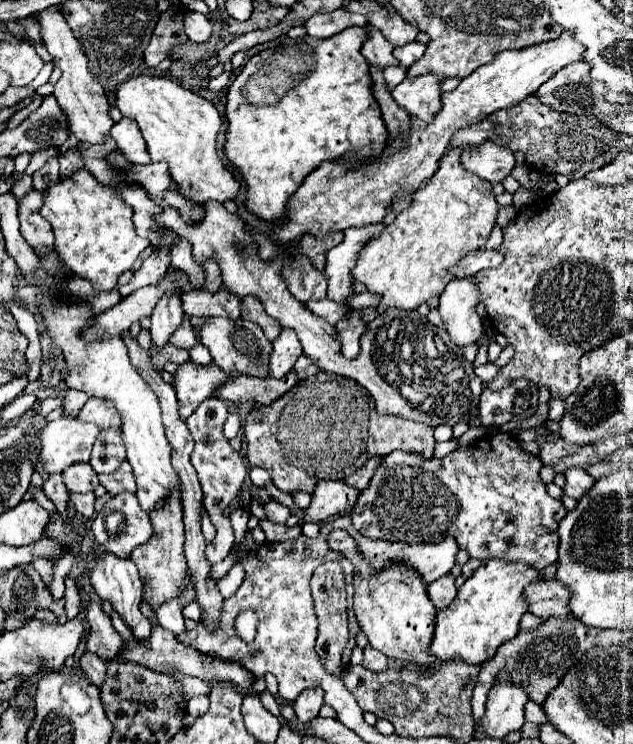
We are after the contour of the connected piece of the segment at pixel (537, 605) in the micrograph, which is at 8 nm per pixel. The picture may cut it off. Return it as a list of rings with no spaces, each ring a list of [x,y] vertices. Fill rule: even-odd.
[[[537,580],[527,584],[523,590],[523,598],[529,606],[529,612],[539,618],[569,614],[569,590],[557,584],[557,580]]]

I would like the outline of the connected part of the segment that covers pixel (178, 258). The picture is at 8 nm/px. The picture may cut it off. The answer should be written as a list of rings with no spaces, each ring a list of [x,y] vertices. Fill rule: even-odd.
[[[175,236],[173,242],[177,242],[177,244],[173,244],[173,250],[171,250],[171,264],[177,268],[185,268],[185,272],[189,272],[193,276],[193,280],[201,282],[201,268],[197,268],[197,264],[193,264],[189,242],[179,236]]]

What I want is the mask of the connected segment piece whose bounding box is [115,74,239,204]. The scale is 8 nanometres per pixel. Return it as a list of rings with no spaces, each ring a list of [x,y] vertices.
[[[143,74],[119,84],[115,90],[115,108],[119,108],[125,118],[133,118],[139,124],[151,160],[169,164],[169,174],[183,196],[199,204],[207,200],[225,202],[237,196],[239,184],[217,154],[221,116],[209,100],[165,76]]]

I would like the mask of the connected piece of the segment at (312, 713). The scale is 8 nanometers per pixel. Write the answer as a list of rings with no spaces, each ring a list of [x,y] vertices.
[[[307,688],[293,702],[293,710],[295,710],[295,716],[301,722],[309,722],[311,718],[319,716],[321,704],[323,704],[323,692],[321,692],[321,688]]]

